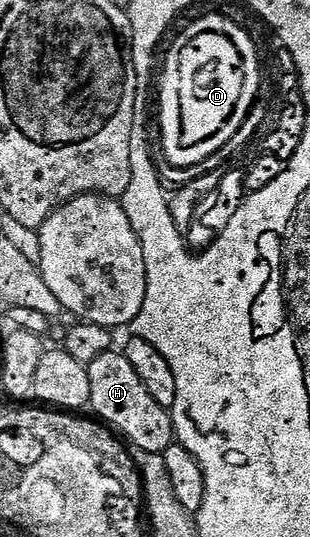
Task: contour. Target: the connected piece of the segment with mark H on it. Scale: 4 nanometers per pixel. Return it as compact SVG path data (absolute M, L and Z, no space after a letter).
M112 350L104 353L103 356L99 356L97 360L93 361L87 369L91 380L92 400L90 405L92 410L94 409L99 414L97 416L104 423L119 431L131 444L133 442L132 447L134 449L162 454L176 443L172 413L151 396L147 388L144 387L143 380L139 379L135 368L132 367L131 362L127 360L122 351Z

